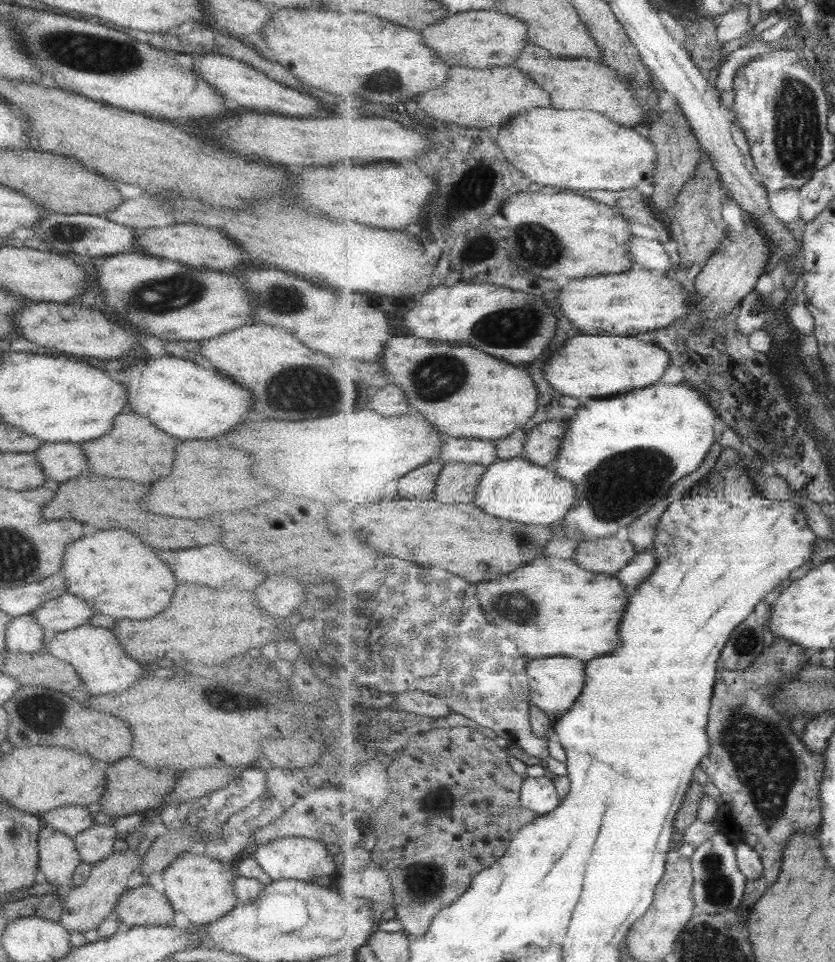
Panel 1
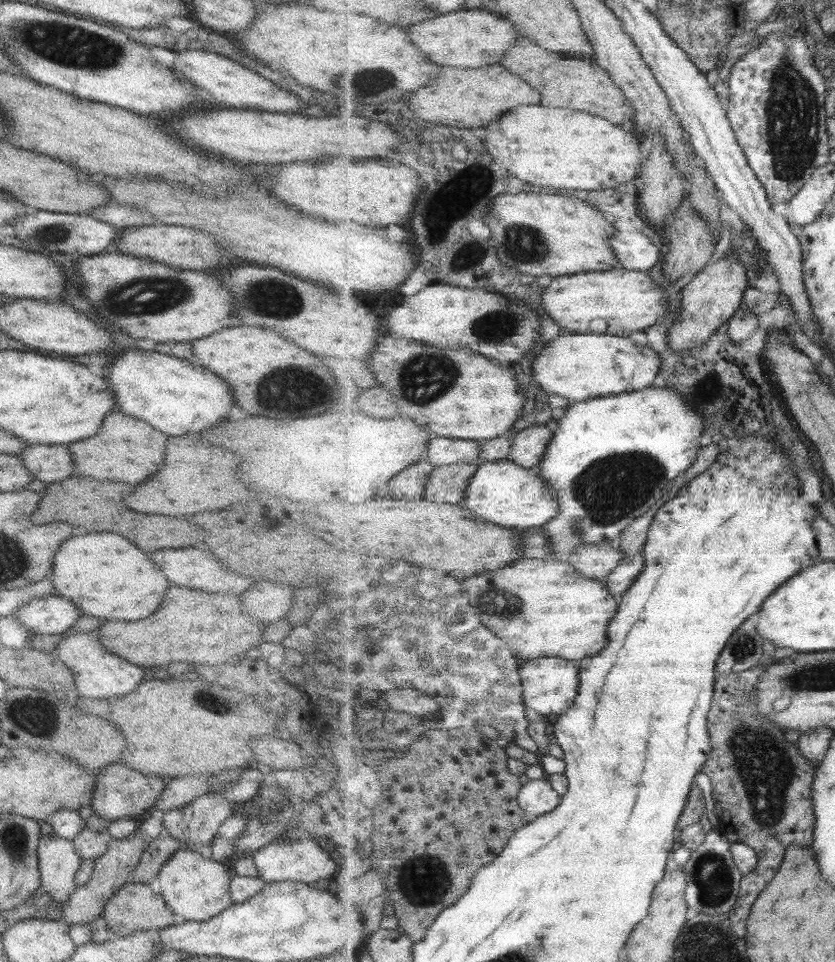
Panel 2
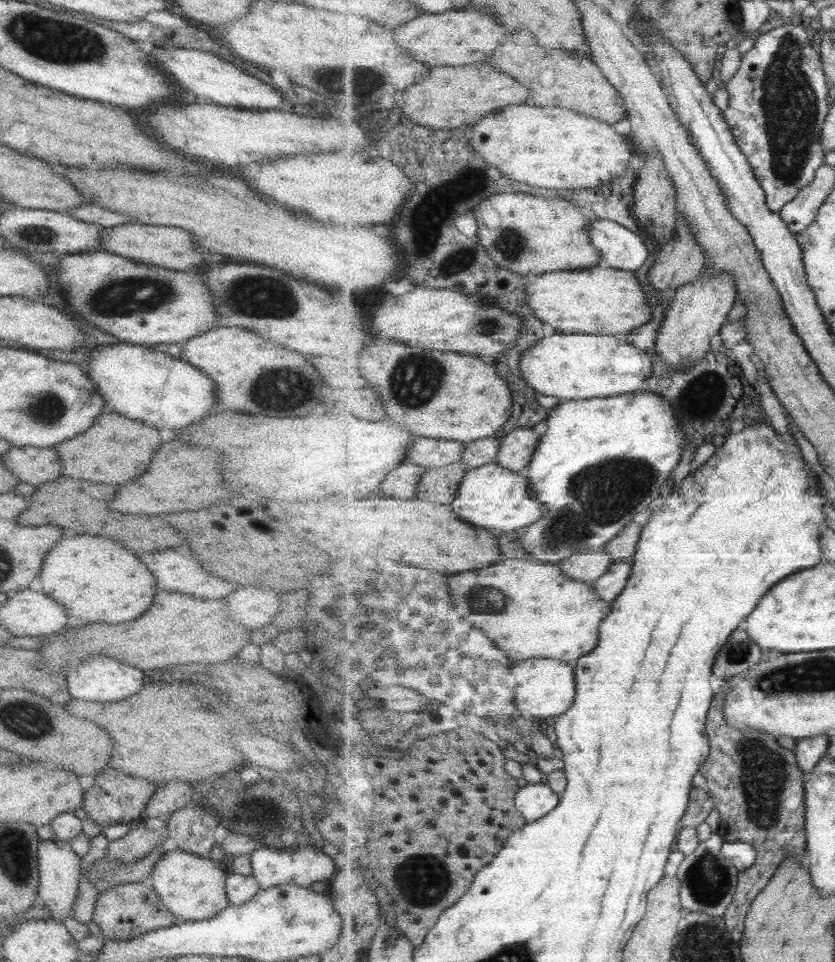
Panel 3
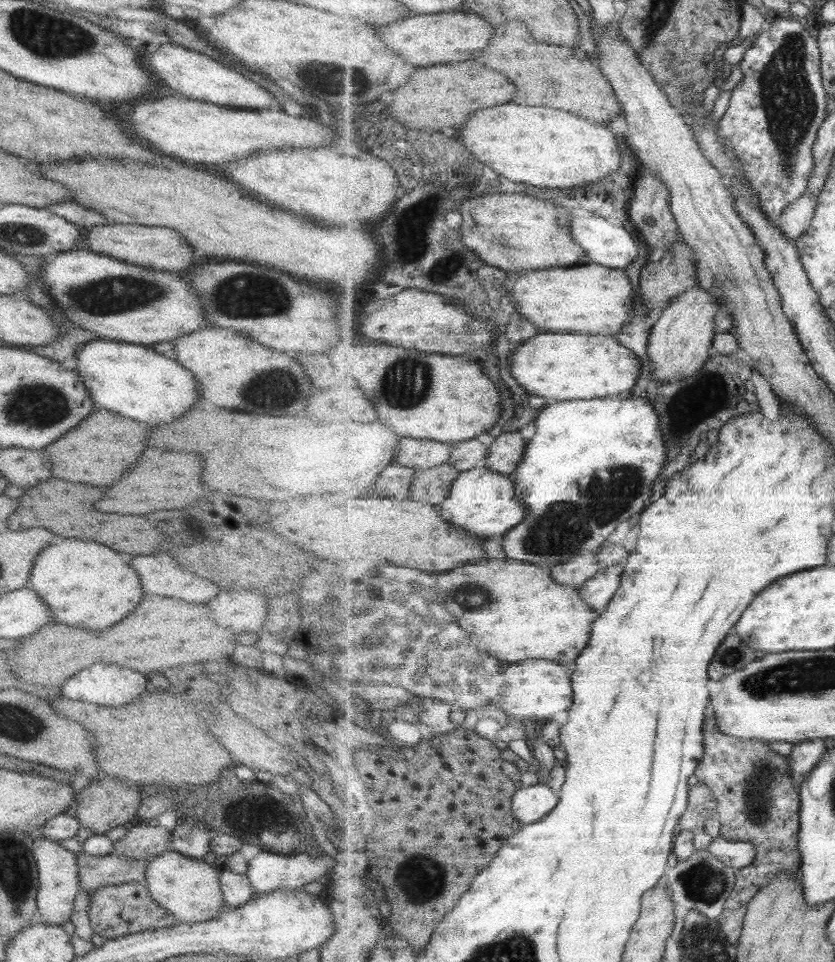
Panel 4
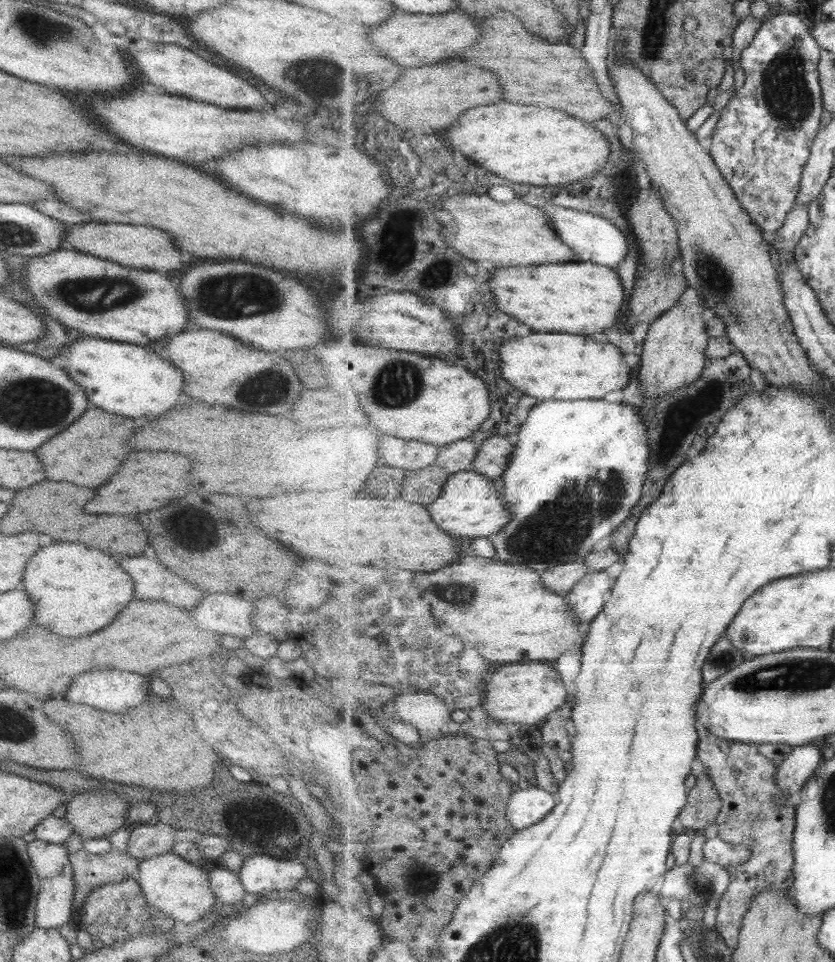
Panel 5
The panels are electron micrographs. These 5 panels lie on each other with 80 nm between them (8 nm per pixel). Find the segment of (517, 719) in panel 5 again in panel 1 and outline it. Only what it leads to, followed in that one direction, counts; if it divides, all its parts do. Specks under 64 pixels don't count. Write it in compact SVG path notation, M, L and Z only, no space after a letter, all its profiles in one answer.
M538 658L529 661L530 701L550 715L565 714L581 696L586 686L586 661L578 658Z

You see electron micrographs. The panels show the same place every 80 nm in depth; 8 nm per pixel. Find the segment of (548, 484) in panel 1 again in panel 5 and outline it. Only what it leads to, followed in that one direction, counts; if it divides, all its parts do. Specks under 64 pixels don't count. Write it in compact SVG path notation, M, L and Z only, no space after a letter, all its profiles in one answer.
M469 470L450 474L443 487L442 496L429 506L431 518L454 540L465 536L470 539L479 536L489 538L503 530L510 521L510 512L506 508L506 503L502 502L501 486L499 480L487 478L478 471Z

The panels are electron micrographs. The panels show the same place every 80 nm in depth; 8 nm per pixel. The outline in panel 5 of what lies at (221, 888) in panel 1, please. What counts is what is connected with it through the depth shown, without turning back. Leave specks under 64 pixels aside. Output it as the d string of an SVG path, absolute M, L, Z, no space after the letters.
M169 852L137 861L137 870L138 876L136 882L139 884L139 889L141 889L141 893L143 893L147 904L150 904L157 910L163 912L163 914L171 917L176 924L195 922L203 915L207 916L207 914L211 912L215 899L213 899L213 895L211 895L211 887L209 887L209 881L207 881L209 874L204 873L196 863L187 862L180 856Z

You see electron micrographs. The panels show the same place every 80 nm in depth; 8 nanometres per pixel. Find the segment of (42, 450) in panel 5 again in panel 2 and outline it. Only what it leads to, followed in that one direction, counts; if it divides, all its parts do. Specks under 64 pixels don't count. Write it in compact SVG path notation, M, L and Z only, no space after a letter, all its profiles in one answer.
M114 411L103 417L95 434L67 443L66 447L73 460L73 474L137 484L161 468L163 433L138 418Z

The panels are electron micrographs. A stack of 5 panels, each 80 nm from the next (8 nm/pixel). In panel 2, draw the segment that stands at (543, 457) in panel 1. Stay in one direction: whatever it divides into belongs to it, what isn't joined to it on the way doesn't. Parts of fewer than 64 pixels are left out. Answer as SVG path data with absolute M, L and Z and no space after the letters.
M543 424L521 429L512 442L508 460L525 468L537 469L545 456L553 433Z

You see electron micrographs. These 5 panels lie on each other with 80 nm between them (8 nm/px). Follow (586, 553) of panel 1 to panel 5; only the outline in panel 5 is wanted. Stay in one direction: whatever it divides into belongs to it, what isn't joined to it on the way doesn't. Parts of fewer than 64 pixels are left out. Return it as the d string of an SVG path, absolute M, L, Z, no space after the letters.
M576 558L573 563L560 564L541 572L542 581L545 582L548 590L553 590L555 594L568 595L571 589L586 576L588 566L584 558Z

